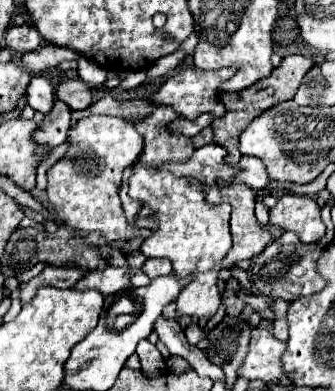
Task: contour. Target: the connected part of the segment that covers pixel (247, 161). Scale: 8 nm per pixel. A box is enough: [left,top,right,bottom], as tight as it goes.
[233,156,271,190]

